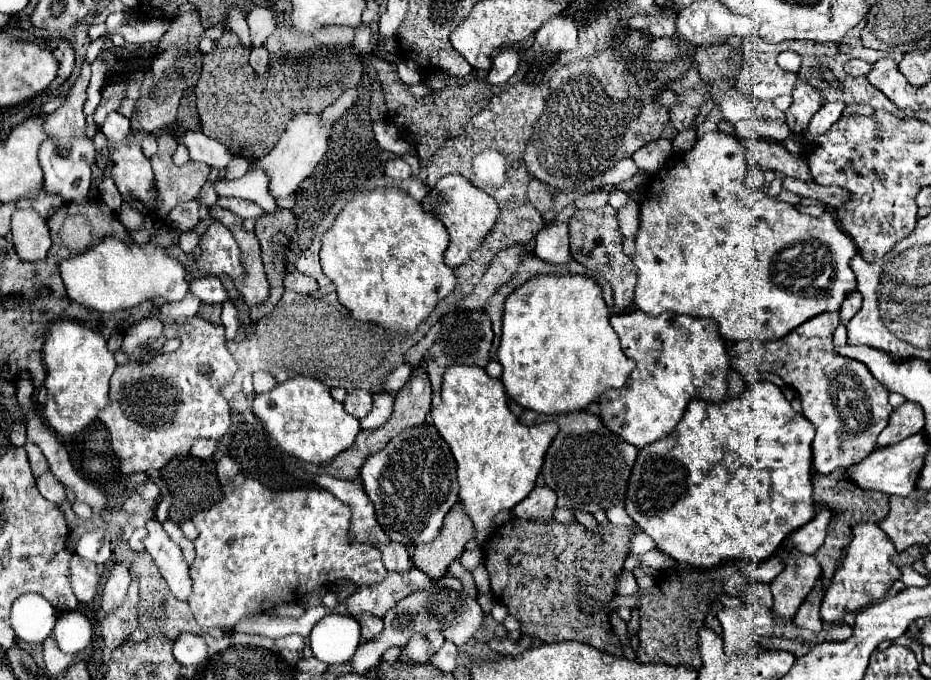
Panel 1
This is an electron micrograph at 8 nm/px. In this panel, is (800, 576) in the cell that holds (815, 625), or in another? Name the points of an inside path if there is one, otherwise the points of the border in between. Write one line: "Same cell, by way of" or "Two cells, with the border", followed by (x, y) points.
Two cells, with the border (794, 618), (807, 593), (815, 586), (815, 581), (821, 576)

